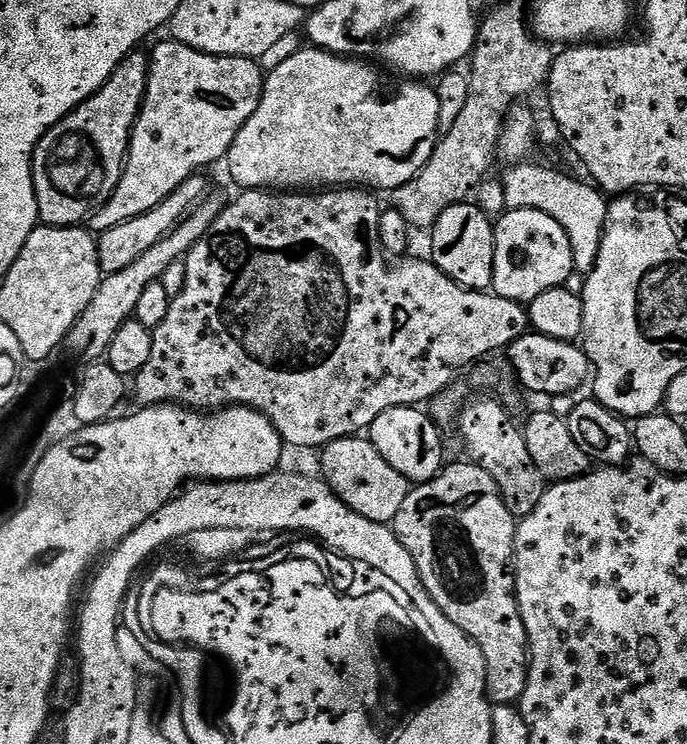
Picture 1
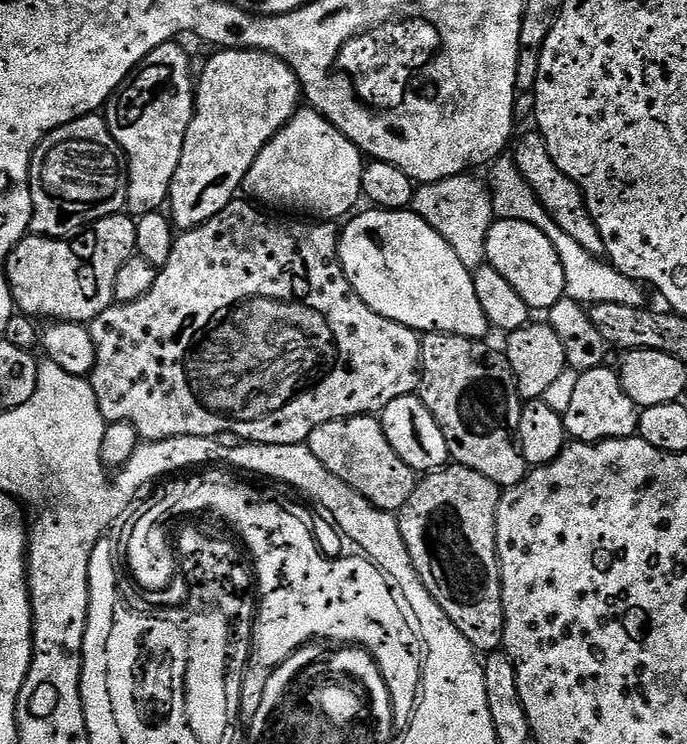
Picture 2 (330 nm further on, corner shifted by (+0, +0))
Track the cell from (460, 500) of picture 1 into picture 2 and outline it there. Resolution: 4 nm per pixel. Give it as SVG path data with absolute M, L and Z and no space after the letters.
M453 463L451 466L441 468L439 472L427 473L417 483L414 494L410 494L406 506L400 509L398 513L402 538L406 542L406 550L410 550L414 570L418 570L426 590L430 590L434 602L438 602L438 606L442 606L442 610L446 610L450 622L454 622L454 626L458 626L458 630L462 630L462 634L466 634L466 638L480 654L495 652L504 642L504 607L502 606L502 594L500 593L500 559L496 557L496 511L500 505L501 495L501 489L497 488L494 482L490 482L490 478L482 478L482 474L478 474L469 468L463 468L461 464Z

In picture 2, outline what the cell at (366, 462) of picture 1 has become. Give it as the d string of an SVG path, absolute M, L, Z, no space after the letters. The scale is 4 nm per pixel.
M375 415L326 422L312 431L306 443L314 458L318 458L330 474L342 478L346 486L358 490L362 498L384 512L399 513L406 506L410 494L414 494L418 483L417 473L406 466L398 454L394 454L394 446L390 446L384 428Z

